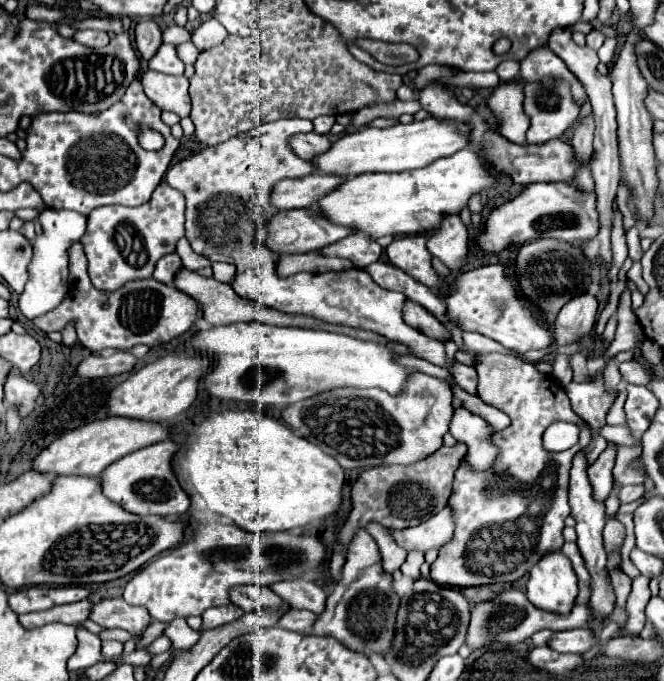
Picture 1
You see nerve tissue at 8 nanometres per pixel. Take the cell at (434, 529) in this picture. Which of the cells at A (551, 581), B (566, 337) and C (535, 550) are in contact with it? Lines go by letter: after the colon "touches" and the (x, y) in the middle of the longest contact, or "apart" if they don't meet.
A: apart
B: apart
C: touches (453, 528)

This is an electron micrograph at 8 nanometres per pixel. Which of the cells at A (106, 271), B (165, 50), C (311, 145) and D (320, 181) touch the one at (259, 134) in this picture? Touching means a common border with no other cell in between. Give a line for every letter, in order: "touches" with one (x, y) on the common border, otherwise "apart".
A: touches (184, 202)
B: apart
C: touches (292, 150)
D: touches (279, 181)

